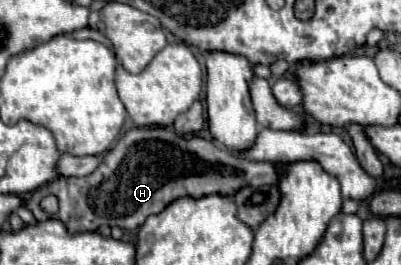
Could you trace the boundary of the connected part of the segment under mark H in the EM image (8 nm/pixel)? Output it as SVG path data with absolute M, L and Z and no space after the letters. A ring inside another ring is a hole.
M132 128L102 158L102 164L92 174L74 180L60 176L56 182L32 192L28 198L28 210L32 210L38 222L50 218L78 220L74 224L80 230L98 230L102 224L134 230L150 214L158 214L164 206L168 206L168 202L180 196L200 198L212 192L236 194L246 186L278 182L280 170L270 162L250 162L204 138L184 138L172 128ZM48 194L60 200L60 212L56 216L50 216L40 208L40 200ZM64 214L68 214L68 218Z

